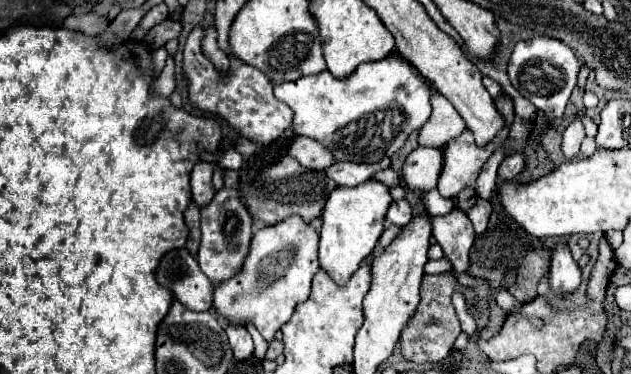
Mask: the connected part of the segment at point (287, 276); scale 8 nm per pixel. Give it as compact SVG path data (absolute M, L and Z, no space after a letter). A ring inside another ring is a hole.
M289 216L275 226L255 232L249 260L245 260L245 272L229 284L215 286L213 308L217 308L227 322L253 322L265 340L273 340L275 332L291 318L295 306L309 298L311 280L319 270L317 248L319 234L311 224L301 220L301 216Z

